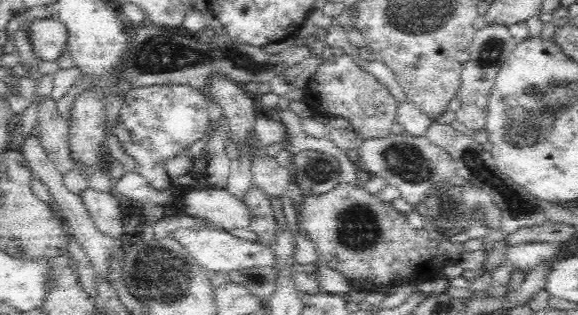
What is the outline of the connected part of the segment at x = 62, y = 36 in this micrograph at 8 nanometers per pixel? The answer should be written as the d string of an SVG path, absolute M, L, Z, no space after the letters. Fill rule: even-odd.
M54 17L26 21L23 29L31 45L33 55L40 60L55 61L61 55L66 41L66 28Z

